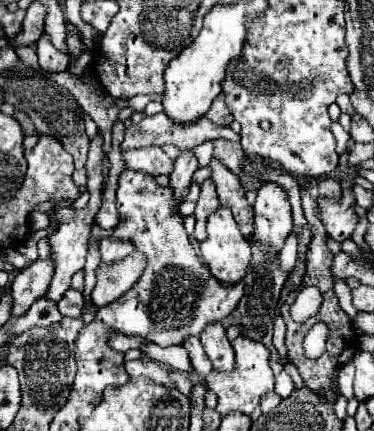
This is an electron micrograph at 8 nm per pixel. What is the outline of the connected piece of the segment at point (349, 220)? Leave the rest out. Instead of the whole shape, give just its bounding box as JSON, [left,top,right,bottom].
[321,192,357,240]

